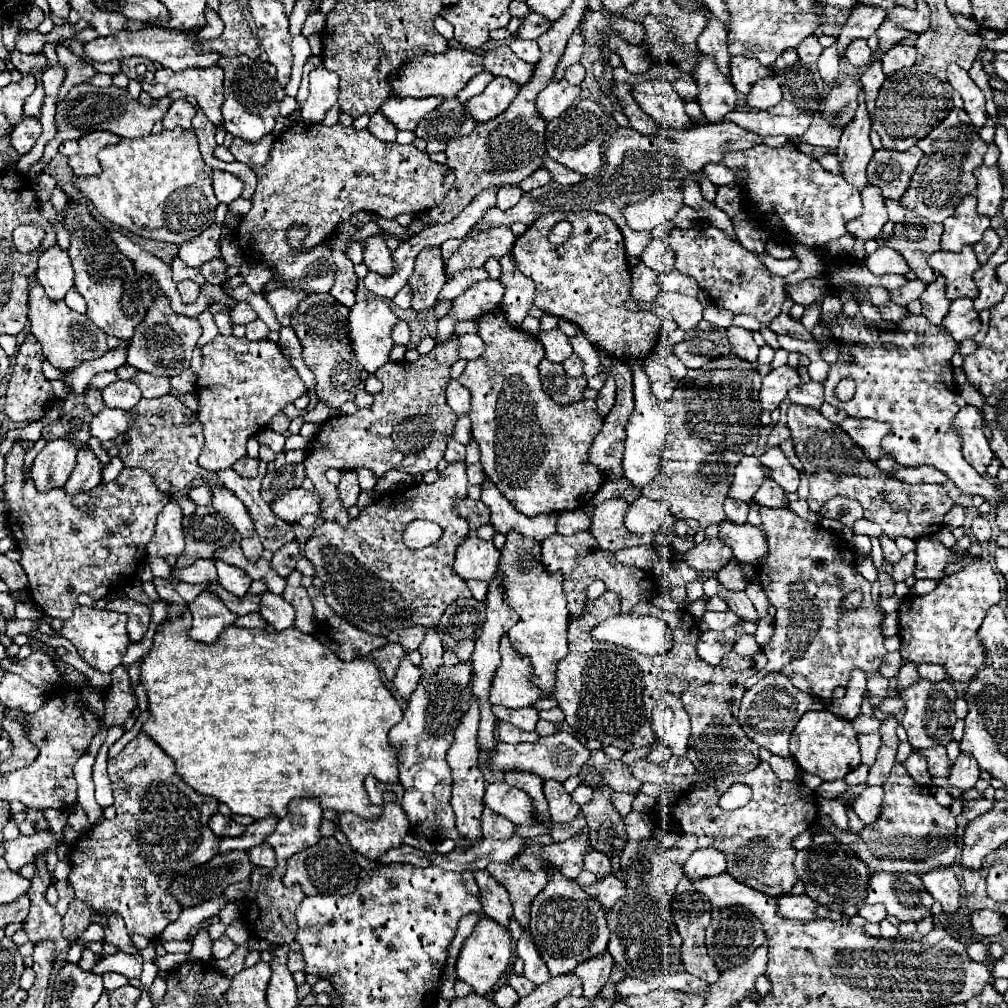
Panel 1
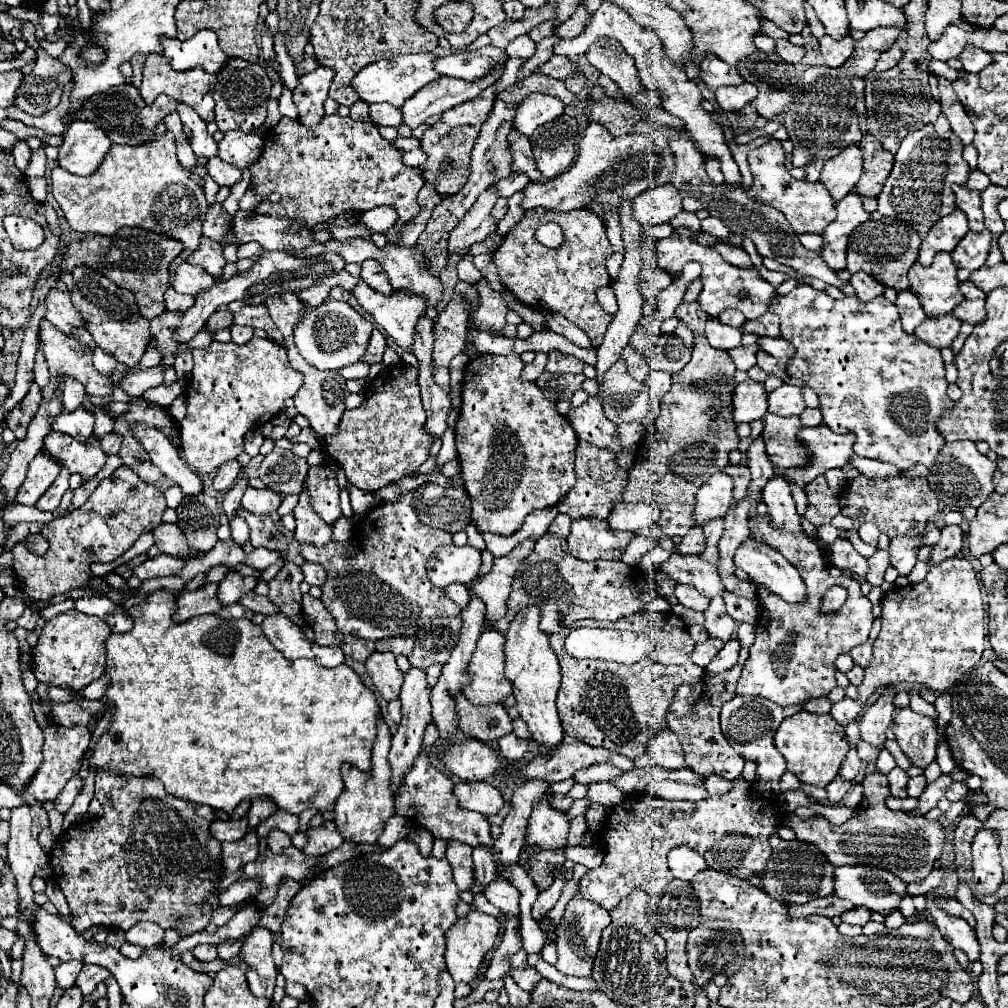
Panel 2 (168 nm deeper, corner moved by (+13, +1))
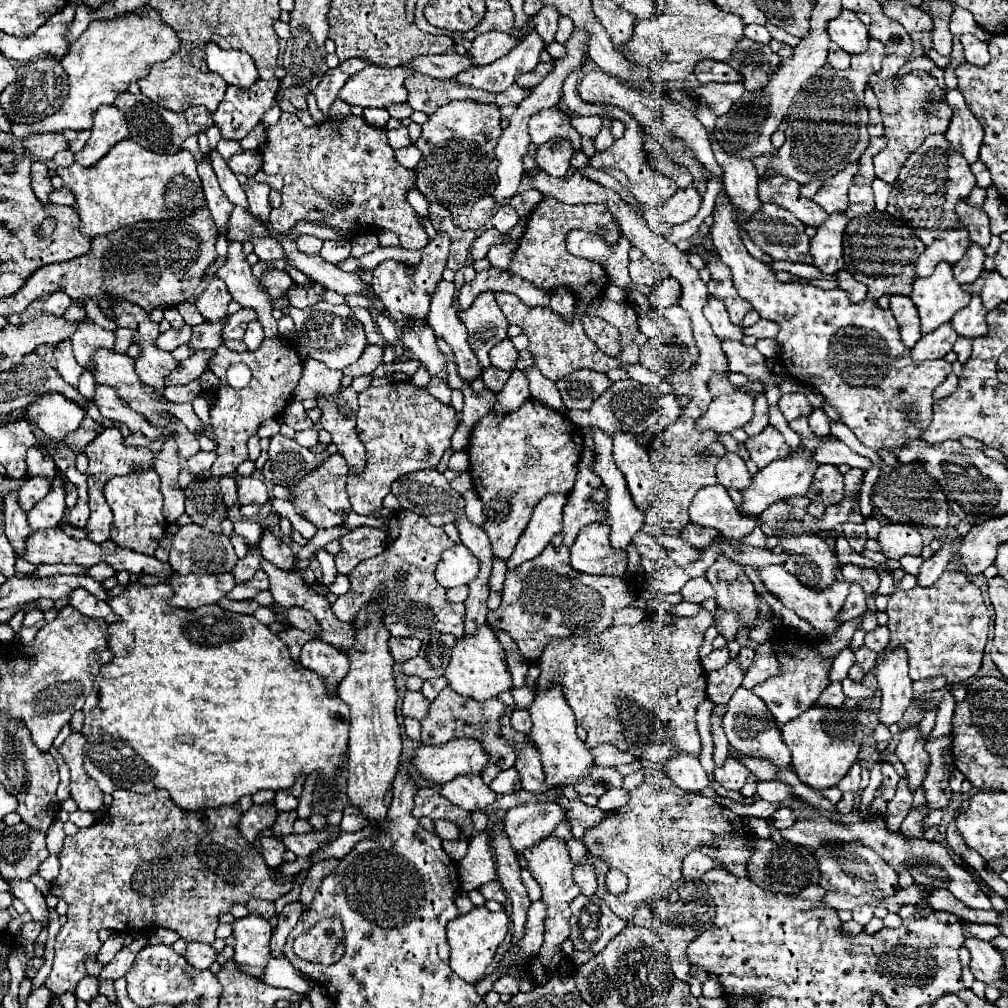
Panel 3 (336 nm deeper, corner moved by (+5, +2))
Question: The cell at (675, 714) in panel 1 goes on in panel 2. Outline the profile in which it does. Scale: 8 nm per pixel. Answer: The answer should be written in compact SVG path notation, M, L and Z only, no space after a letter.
M662 730L662 734L656 734L652 744L646 750L650 752L652 761L664 770L688 768L686 760L684 760L682 744L678 742L678 738L672 730Z

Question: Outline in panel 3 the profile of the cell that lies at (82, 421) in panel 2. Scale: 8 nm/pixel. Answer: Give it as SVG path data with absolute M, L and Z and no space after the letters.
M46 393L42 397L38 397L34 403L28 405L28 411L26 411L26 419L34 421L48 437L52 439L64 439L68 433L76 431L84 419L86 411L58 395L58 393Z

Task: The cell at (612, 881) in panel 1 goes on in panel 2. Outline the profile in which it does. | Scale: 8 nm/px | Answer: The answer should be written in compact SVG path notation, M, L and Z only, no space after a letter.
M576 894L566 906L566 912L564 912L564 918L562 918L560 930L558 930L558 942L556 942L556 948L558 948L556 968L558 968L558 972L562 972L566 976L584 976L584 978L588 978L590 970L592 970L594 956L598 952L602 930L610 922L612 922L610 914L606 910L602 910L602 906L598 906L598 904L582 898L580 894Z

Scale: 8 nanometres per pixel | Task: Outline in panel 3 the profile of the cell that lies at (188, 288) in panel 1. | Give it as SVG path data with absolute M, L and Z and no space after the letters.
M182 301L182 303L178 303L176 307L178 307L178 311L180 311L180 315L184 317L186 323L190 323L190 325L204 323L204 317L198 313L198 309L196 309L194 303L190 303L190 301Z

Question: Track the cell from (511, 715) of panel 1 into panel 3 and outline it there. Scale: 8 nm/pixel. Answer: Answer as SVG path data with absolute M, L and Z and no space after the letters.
M444 687L440 691L440 695L430 701L430 709L426 713L426 717L422 719L422 743L430 743L430 745L440 745L446 743L450 739L458 739L458 737L472 737L476 741L482 743L482 747L490 753L490 761L486 763L486 769L482 771L482 781L486 781L486 785L490 785L494 781L494 777L500 771L506 771L510 767L514 767L514 743L508 741L502 733L500 733L500 719L504 717L504 709L506 705L500 699L490 699L490 701L474 701L470 697L462 697L458 693L454 693L450 687Z

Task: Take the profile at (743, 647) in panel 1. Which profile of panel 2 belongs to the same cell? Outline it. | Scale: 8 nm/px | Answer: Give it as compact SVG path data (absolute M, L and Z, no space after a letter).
M730 640L724 644L724 648L714 656L714 660L704 668L704 676L714 676L718 672L730 670L738 662L738 652L740 652L740 642Z

